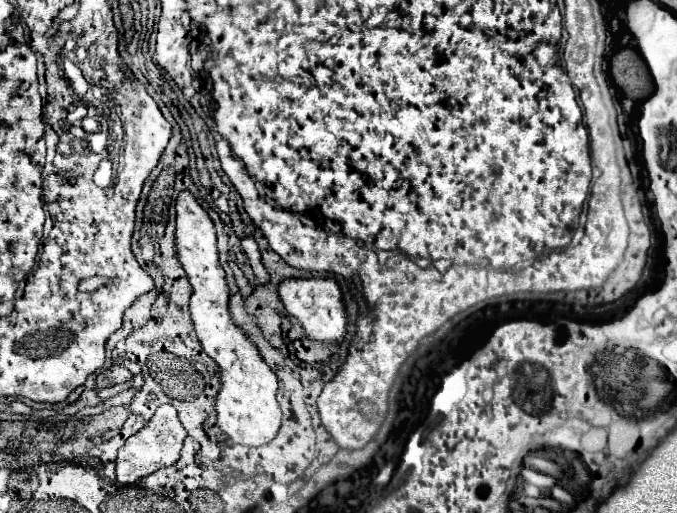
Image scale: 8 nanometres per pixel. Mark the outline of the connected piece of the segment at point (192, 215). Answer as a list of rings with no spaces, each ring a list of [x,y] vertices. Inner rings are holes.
[[[182,191],[176,199],[176,247],[178,247],[178,257],[180,263],[188,275],[188,281],[192,283],[192,299],[190,299],[190,311],[192,311],[192,321],[196,327],[196,335],[204,347],[204,351],[218,363],[222,371],[222,389],[216,397],[216,413],[218,413],[218,425],[220,429],[240,445],[248,447],[260,447],[268,441],[274,439],[274,435],[280,429],[282,421],[282,411],[276,401],[276,391],[278,391],[278,377],[276,373],[266,365],[262,355],[258,353],[258,347],[246,337],[246,333],[232,323],[232,313],[230,313],[230,293],[228,293],[228,283],[224,269],[218,261],[218,247],[216,247],[216,229],[210,219],[210,215],[202,209],[202,205],[196,201],[196,197],[190,191]]]

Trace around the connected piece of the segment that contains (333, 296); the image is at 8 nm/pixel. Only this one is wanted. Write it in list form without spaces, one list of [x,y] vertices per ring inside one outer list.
[[[286,279],[280,283],[280,297],[290,315],[304,327],[306,335],[322,343],[340,343],[346,331],[346,313],[340,299],[340,287],[334,279]]]

